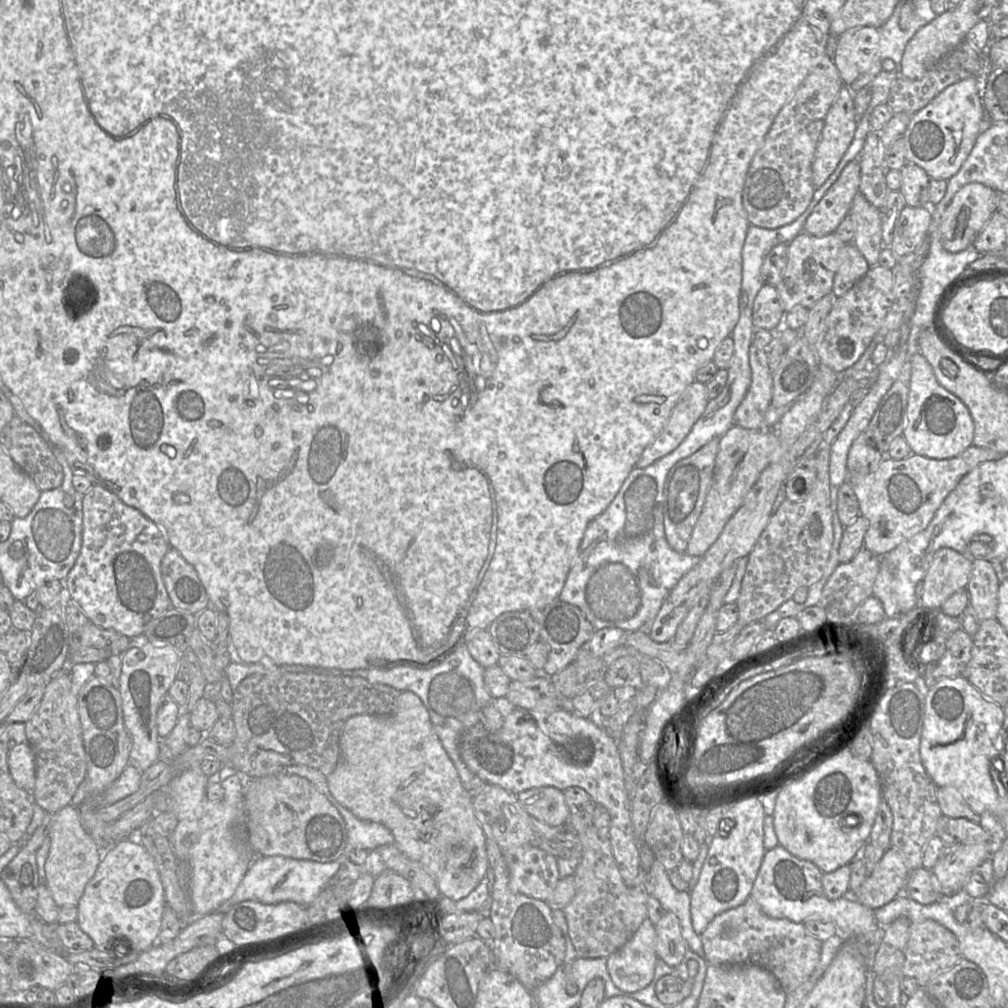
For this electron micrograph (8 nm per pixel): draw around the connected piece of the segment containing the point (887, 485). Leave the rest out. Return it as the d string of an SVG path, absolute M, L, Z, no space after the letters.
M971 445L961 454L949 459L932 459L912 453L902 460L894 460L887 455L877 469L866 474L850 474L847 471L847 483L852 487L859 502L860 513L868 521L864 535L863 548L877 556L884 556L898 545L924 530L949 493L954 490L961 479L979 464L998 460L1003 455L986 448Z

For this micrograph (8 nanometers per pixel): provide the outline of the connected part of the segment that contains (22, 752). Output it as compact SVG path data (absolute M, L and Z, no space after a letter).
M29 743L15 744L8 755L8 767L16 785L32 792L36 782L35 759Z

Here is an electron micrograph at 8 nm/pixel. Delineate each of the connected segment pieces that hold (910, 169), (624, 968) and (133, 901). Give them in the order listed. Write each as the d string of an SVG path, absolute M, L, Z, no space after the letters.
M907 162L901 169L902 184L900 192L906 204L911 207L930 207L930 177L921 167Z
M646 918L632 938L606 958L615 986L625 992L637 992L649 986L654 979L658 959L655 947L655 927Z
M122 839L103 851L97 870L76 906L76 922L93 940L98 950L117 951L120 945L127 945L127 951L140 953L151 948L157 941L165 906L163 883L153 858L141 844Z

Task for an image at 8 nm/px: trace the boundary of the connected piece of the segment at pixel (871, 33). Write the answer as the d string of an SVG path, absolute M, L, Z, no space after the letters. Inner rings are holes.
M855 27L835 37L832 60L844 85L850 85L871 66L879 44L879 28Z

